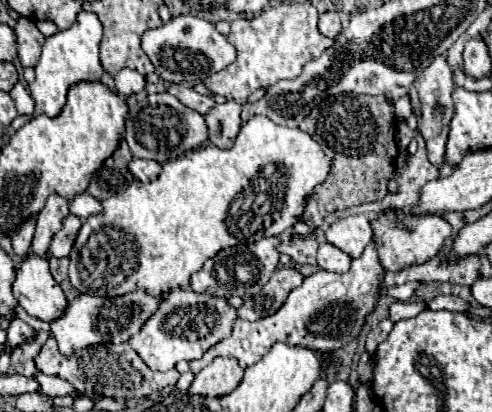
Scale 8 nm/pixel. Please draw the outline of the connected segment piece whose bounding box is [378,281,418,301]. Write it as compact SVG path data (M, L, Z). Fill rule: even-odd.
M410 281L404 285L394 285L394 287L380 287L378 293L380 295L390 295L398 301L410 301L410 297L414 295L414 289L418 287L418 281Z

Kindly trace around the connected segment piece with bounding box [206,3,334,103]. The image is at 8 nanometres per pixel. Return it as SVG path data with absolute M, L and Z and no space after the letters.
M280 3L262 11L262 15L254 19L238 19L232 23L228 39L238 49L238 59L226 69L210 75L206 85L214 93L234 99L238 103L246 103L248 95L256 89L270 87L278 79L294 79L302 73L306 61L320 57L334 41L320 35L318 27L318 11L310 3Z

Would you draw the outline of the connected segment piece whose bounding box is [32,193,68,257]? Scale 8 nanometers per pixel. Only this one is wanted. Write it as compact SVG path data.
M52 193L46 199L44 209L38 213L36 221L36 233L32 239L32 251L40 257L46 257L48 245L52 235L62 227L62 219L68 215L68 199L60 197L58 193Z

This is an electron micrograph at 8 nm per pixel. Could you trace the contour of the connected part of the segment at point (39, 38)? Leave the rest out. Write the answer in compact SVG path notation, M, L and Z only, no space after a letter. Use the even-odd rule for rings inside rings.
M20 17L16 27L16 45L18 45L18 57L22 67L34 67L40 59L40 51L42 51L42 43L44 43L44 35L38 31L36 23L32 19Z

